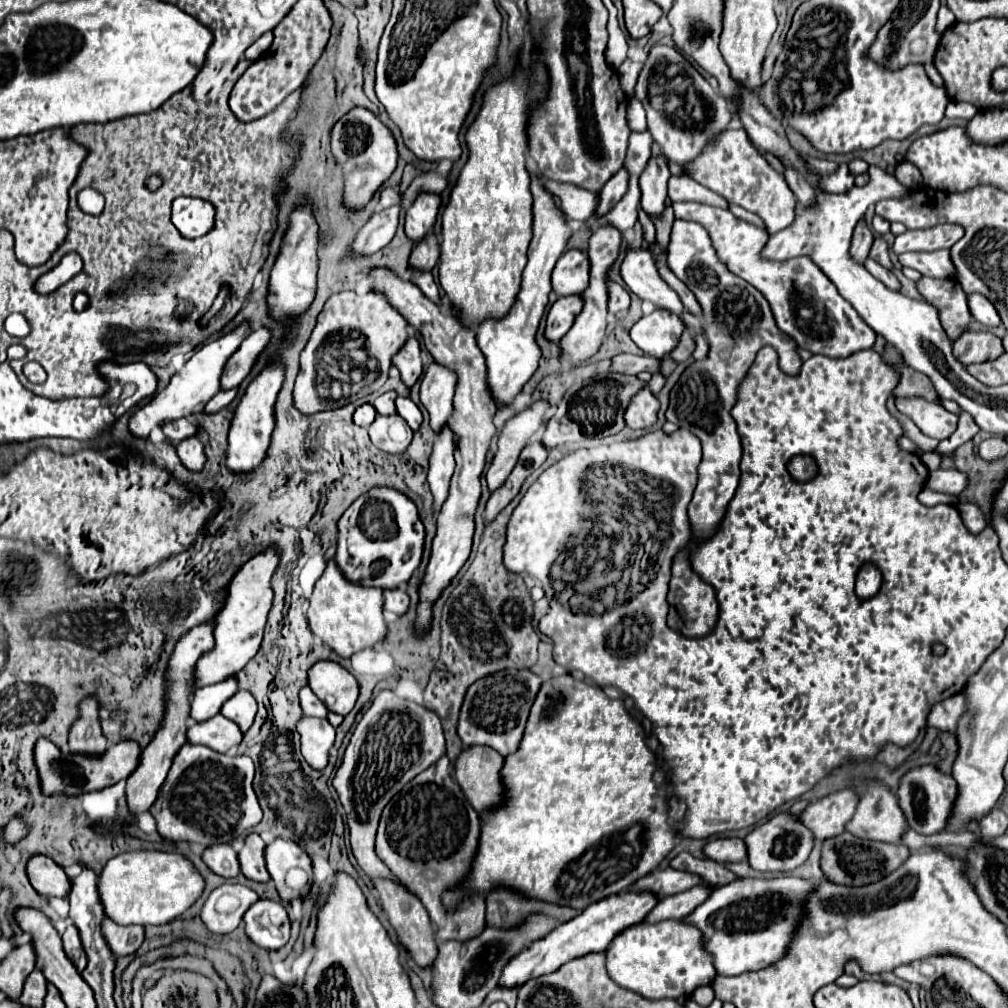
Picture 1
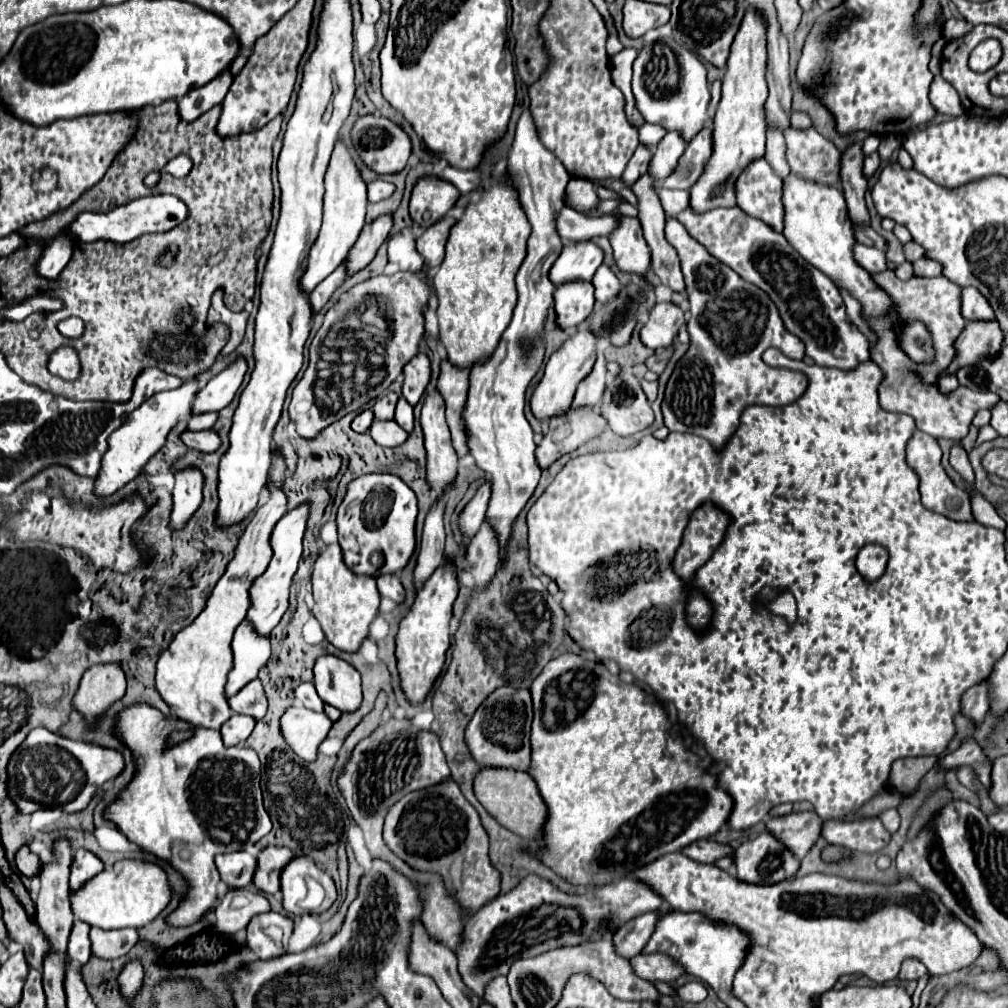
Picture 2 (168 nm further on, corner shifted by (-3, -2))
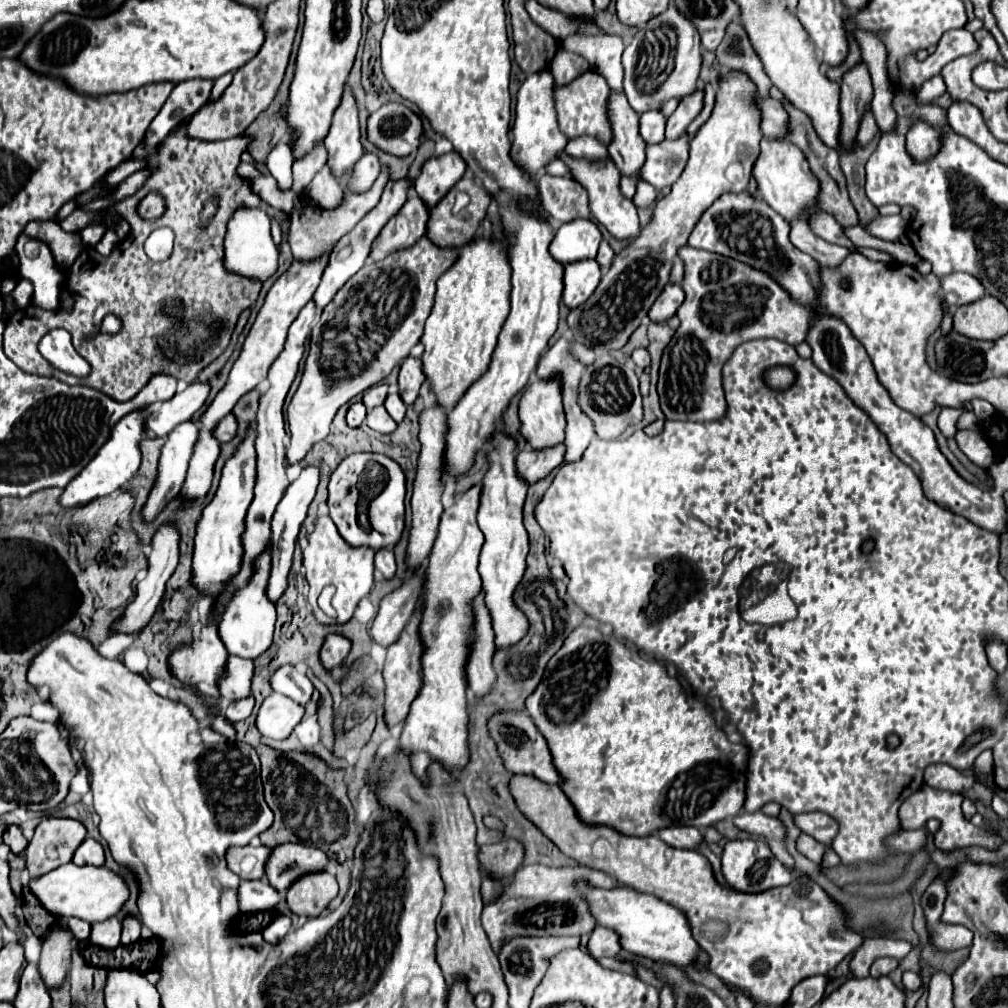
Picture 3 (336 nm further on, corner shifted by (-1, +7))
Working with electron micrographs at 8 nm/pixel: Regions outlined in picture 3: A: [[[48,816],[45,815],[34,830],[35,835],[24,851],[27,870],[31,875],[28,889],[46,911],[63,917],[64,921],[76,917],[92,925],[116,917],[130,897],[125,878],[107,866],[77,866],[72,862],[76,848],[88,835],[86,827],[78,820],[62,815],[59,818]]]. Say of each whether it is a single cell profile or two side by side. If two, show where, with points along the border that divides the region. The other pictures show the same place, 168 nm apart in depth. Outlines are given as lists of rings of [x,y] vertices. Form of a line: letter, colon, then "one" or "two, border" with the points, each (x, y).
A: two, border (71, 861), (58, 865), (43, 875), (31, 878)

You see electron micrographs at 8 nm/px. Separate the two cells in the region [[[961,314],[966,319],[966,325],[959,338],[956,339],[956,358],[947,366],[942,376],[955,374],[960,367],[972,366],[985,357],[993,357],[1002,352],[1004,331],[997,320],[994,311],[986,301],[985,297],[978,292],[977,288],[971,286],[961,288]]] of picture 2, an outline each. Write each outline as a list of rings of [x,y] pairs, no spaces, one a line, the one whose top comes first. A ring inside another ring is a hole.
[[[971,286],[961,288],[961,314],[968,321],[995,320],[994,311],[985,297]]]
[[[997,320],[968,321],[956,339],[956,358],[942,376],[955,374],[960,367],[972,366],[985,357],[1002,352],[1004,331]]]

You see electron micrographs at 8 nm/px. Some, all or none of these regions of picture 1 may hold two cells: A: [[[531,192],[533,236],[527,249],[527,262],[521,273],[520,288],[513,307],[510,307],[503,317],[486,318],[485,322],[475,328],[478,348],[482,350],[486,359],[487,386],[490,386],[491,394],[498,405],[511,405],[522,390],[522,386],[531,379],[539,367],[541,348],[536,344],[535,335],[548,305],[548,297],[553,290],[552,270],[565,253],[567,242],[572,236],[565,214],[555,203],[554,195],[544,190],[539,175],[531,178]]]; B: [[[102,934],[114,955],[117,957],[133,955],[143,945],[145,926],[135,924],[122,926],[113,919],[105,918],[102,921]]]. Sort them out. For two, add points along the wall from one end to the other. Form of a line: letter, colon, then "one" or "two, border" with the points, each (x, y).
A: one
B: one

